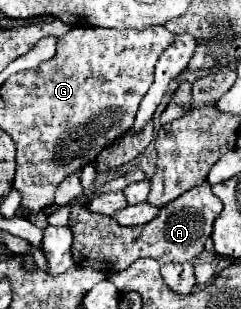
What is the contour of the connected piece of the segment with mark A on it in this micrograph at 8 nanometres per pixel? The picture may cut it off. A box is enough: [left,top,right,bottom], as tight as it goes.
[69,181,223,275]

